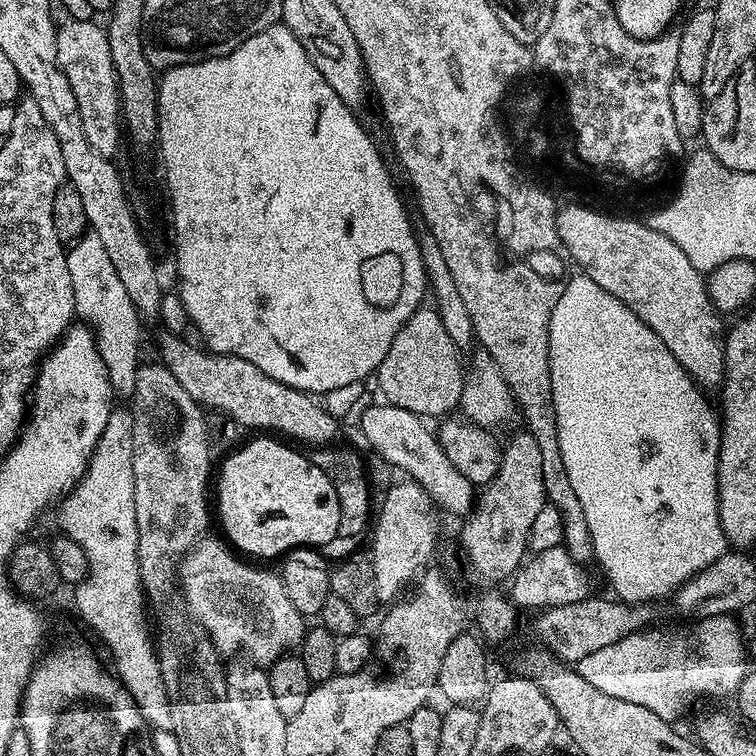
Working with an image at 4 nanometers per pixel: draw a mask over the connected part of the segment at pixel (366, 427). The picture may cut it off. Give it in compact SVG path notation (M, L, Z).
M387 402L379 403L370 405L360 416L360 432L368 439L371 451L389 460L393 469L404 468L403 475L422 485L435 501L437 509L445 508L452 516L467 517L474 507L474 486L462 475L458 466L446 458L437 433L424 425L427 424L425 417Z

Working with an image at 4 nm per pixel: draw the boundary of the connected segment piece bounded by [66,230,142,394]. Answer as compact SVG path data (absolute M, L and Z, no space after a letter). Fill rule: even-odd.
M91 230L86 231L74 241L66 253L74 290L76 316L96 334L98 352L102 354L102 362L106 362L106 374L112 383L113 393L131 393L136 381L136 370L142 360L142 317L138 314L134 302L130 302L130 294L126 294L126 286L122 286L122 278L118 278L118 270L114 270L114 262L110 262L98 234Z

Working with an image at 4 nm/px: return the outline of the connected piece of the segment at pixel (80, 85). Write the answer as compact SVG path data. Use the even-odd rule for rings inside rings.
M68 18L65 21L65 24L61 23L56 29L56 61L62 70L62 74L66 74L66 82L70 82L70 90L74 90L74 98L78 98L78 114L82 114L82 130L86 130L86 142L90 142L90 146L94 146L94 150L98 150L100 156L115 157L116 147L120 144L120 136L122 140L122 117L120 114L120 91L116 89L116 75L110 58L110 42L108 41L107 31L101 25L99 28L95 19L74 20Z

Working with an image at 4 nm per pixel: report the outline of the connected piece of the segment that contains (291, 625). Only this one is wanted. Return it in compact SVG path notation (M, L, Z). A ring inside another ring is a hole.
M201 539L178 564L178 588L184 591L187 615L197 620L195 623L203 628L221 657L241 652L244 655L241 657L253 664L270 666L278 657L291 653L303 640L306 617L294 610L286 586L282 586L275 571L255 568L227 543L208 539Z

